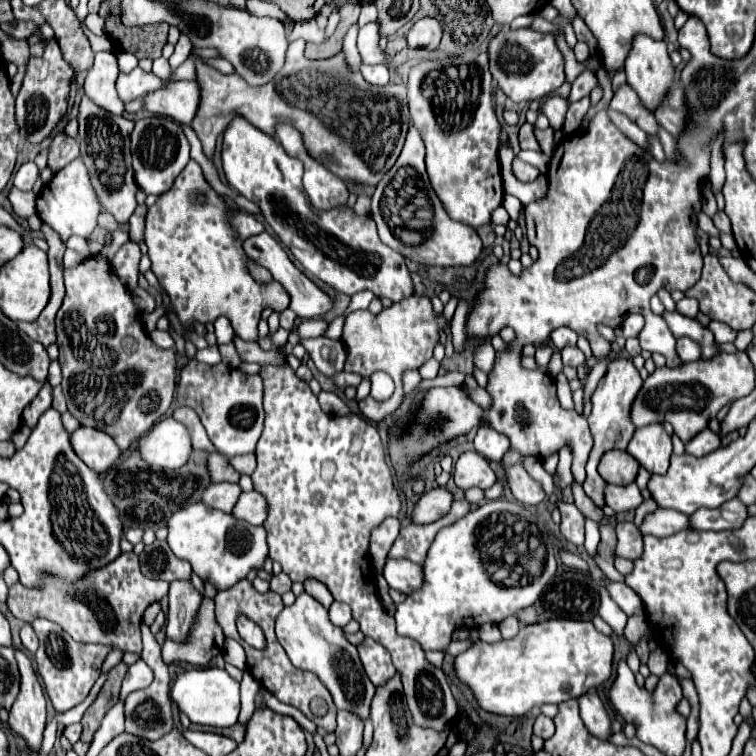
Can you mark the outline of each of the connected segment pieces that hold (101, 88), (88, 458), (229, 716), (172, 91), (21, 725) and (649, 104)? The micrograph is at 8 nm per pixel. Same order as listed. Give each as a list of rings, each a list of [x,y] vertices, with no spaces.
[[[111,51],[95,53],[93,67],[85,79],[85,95],[89,95],[99,107],[107,109],[109,113],[123,115],[125,105],[119,99],[115,89],[117,75],[119,75],[119,65],[117,65],[115,53]]]
[[[79,427],[75,433],[71,433],[71,445],[85,465],[97,473],[109,471],[109,467],[113,467],[113,463],[117,463],[121,457],[121,449],[113,437],[93,427]]]
[[[191,669],[181,673],[173,687],[171,697],[179,705],[179,711],[183,711],[191,723],[211,725],[211,727],[231,727],[237,723],[239,717],[239,681],[233,679],[225,669]]]
[[[173,81],[165,89],[145,97],[145,111],[171,117],[181,125],[189,125],[191,119],[195,119],[199,101],[201,89],[195,81]]]
[[[15,651],[21,671],[21,693],[9,711],[9,727],[19,733],[33,753],[39,753],[45,731],[45,695],[31,661],[23,651]]]
[[[637,35],[637,39],[633,41],[633,49],[625,61],[625,75],[627,75],[627,83],[639,95],[641,105],[655,113],[661,107],[661,101],[667,99],[669,89],[675,79],[675,67],[667,53],[667,45],[663,41],[655,41],[645,35]]]

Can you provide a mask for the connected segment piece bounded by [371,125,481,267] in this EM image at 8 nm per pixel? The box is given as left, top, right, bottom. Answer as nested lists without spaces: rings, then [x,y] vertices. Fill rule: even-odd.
[[[413,125],[409,127],[405,147],[397,163],[379,181],[373,193],[371,217],[375,219],[379,237],[385,245],[399,251],[405,259],[421,265],[471,265],[481,253],[481,239],[477,231],[465,223],[449,219],[449,213],[437,199],[437,193],[433,191],[425,169],[425,143],[421,139],[421,133]],[[379,217],[383,217],[383,223],[379,223]]]

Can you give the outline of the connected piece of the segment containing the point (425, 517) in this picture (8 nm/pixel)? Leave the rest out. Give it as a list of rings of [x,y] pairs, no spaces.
[[[437,487],[421,495],[413,509],[413,521],[415,523],[433,523],[441,515],[449,513],[449,507],[453,505],[453,493],[447,487]]]

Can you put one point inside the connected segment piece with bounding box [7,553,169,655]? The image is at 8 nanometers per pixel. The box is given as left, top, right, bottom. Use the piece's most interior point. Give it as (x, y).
(105, 608)

